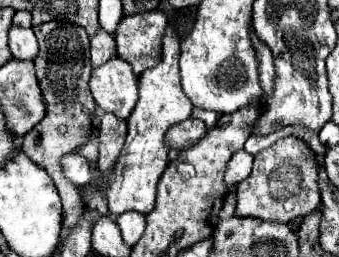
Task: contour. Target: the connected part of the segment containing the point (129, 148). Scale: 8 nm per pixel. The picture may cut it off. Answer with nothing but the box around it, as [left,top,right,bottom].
[104,24,192,216]

